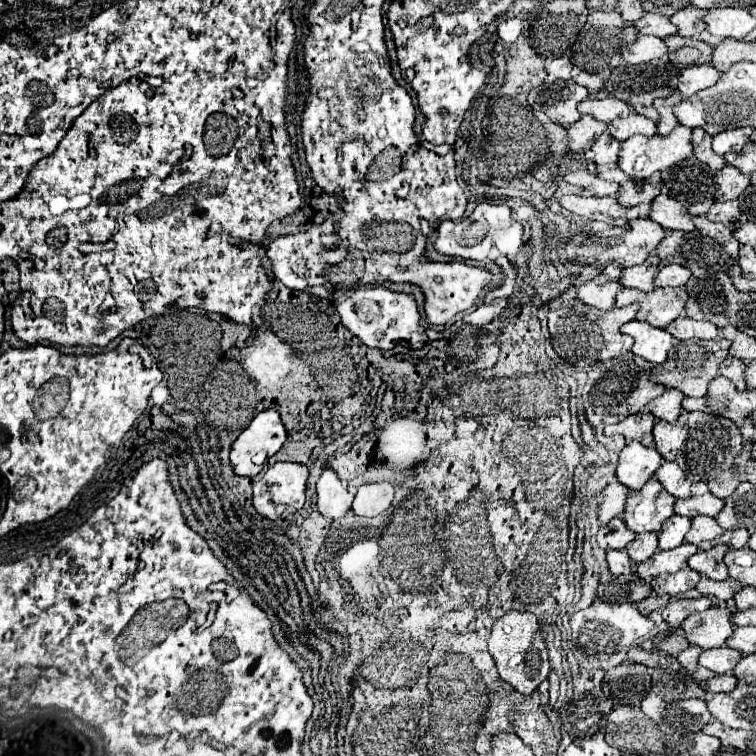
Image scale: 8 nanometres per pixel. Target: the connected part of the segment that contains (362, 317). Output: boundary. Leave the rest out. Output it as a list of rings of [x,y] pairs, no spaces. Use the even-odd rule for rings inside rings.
[[[382,284],[358,288],[350,298],[338,304],[338,312],[342,324],[354,336],[358,336],[366,346],[380,348],[380,350],[390,350],[394,348],[394,344],[398,344],[400,340],[408,340],[412,332],[420,330],[420,312],[418,312],[416,298],[412,294],[388,290]]]

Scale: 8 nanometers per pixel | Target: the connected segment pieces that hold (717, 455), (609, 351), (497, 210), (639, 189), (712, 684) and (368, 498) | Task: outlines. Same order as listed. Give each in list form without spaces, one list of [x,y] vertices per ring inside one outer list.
[[[682,412],[674,424],[658,420],[654,426],[654,442],[662,458],[676,462],[690,482],[710,482],[710,478],[718,478],[742,452],[738,426],[728,418],[706,412]]]
[[[576,302],[574,306],[550,310],[548,312],[548,328],[550,328],[554,350],[562,360],[566,360],[574,366],[586,366],[586,368],[592,364],[622,356],[622,354],[630,352],[634,338],[630,338],[628,334],[622,334],[620,326],[624,322],[634,320],[636,312],[638,312],[638,306],[634,306],[634,304],[624,306],[624,308],[598,310],[594,306],[586,306],[584,302]]]
[[[482,202],[474,208],[474,212],[468,218],[462,220],[444,220],[438,226],[438,240],[434,242],[434,248],[446,256],[462,258],[462,260],[474,260],[484,266],[498,264],[506,274],[512,272],[516,254],[524,246],[524,228],[520,222],[512,218],[512,212],[506,204],[488,204]]]
[[[608,170],[608,180],[614,180],[620,184],[620,196],[618,202],[624,206],[638,206],[642,202],[652,202],[662,188],[662,176],[660,172],[654,172],[650,178],[636,180],[628,174],[622,174],[622,170]]]
[[[726,674],[726,676],[714,676],[710,680],[704,680],[700,682],[700,686],[706,690],[706,692],[732,692],[736,688],[736,678],[734,674]]]
[[[376,482],[376,484],[366,484],[360,486],[356,492],[356,498],[352,502],[352,510],[358,516],[372,518],[376,514],[382,514],[388,510],[394,498],[394,488],[390,482]]]

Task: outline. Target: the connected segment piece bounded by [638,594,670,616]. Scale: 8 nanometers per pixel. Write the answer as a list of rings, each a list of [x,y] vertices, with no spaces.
[[[650,596],[650,598],[646,598],[646,600],[642,600],[642,602],[638,602],[638,610],[644,614],[644,616],[648,616],[650,612],[654,612],[654,610],[658,610],[658,608],[664,608],[666,604],[668,604],[668,596]]]

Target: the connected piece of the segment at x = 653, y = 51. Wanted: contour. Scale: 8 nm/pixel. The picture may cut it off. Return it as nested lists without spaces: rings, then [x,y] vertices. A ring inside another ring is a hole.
[[[638,36],[636,42],[622,48],[622,58],[628,64],[642,64],[662,58],[668,52],[668,46],[664,40],[656,36]]]

